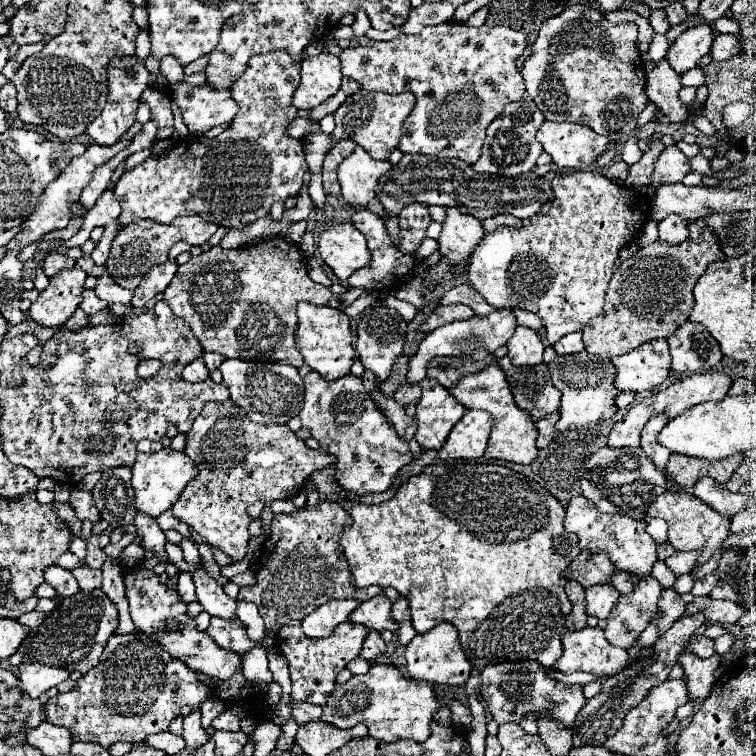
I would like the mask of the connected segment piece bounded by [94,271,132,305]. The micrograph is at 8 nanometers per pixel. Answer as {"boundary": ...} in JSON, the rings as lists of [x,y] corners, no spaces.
{"boundary":[[[106,271],[102,273],[102,277],[98,277],[98,285],[94,287],[96,295],[104,301],[112,303],[130,303],[132,301],[132,291],[122,289]]]}

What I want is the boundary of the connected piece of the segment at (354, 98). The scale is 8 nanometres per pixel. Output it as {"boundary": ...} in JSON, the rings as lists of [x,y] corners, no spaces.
{"boundary":[[[360,89],[354,95],[350,95],[334,113],[336,129],[332,133],[334,143],[342,139],[352,139],[356,145],[360,145],[372,159],[388,159],[390,151],[396,149],[400,135],[402,135],[402,123],[412,111],[414,105],[412,93],[400,93],[400,95],[388,95],[378,91],[366,91]]]}

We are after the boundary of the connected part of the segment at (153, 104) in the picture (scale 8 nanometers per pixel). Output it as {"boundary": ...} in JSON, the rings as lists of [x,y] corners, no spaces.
{"boundary":[[[148,87],[142,93],[142,101],[146,101],[150,105],[152,119],[158,121],[158,139],[172,137],[174,119],[172,119],[172,109],[170,109],[170,93]]]}

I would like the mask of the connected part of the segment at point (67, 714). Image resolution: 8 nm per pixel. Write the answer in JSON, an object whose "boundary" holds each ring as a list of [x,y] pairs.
{"boundary":[[[132,633],[132,635],[112,635],[108,645],[104,647],[100,663],[86,675],[82,675],[72,691],[58,693],[56,697],[48,699],[44,709],[48,721],[66,727],[72,733],[74,741],[88,741],[88,743],[98,743],[102,747],[110,747],[116,741],[142,743],[152,733],[168,731],[170,721],[176,715],[180,715],[180,709],[184,705],[196,707],[204,703],[208,697],[210,697],[210,687],[202,685],[192,669],[170,657],[158,643],[154,643],[146,635]]]}

